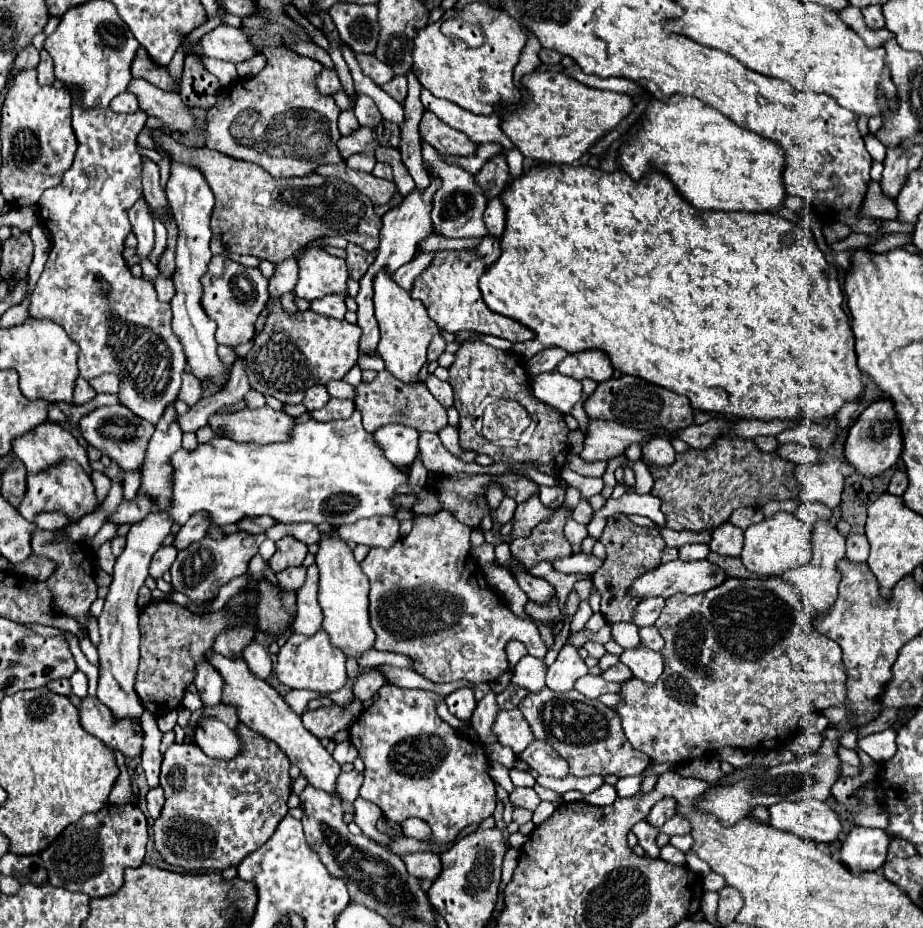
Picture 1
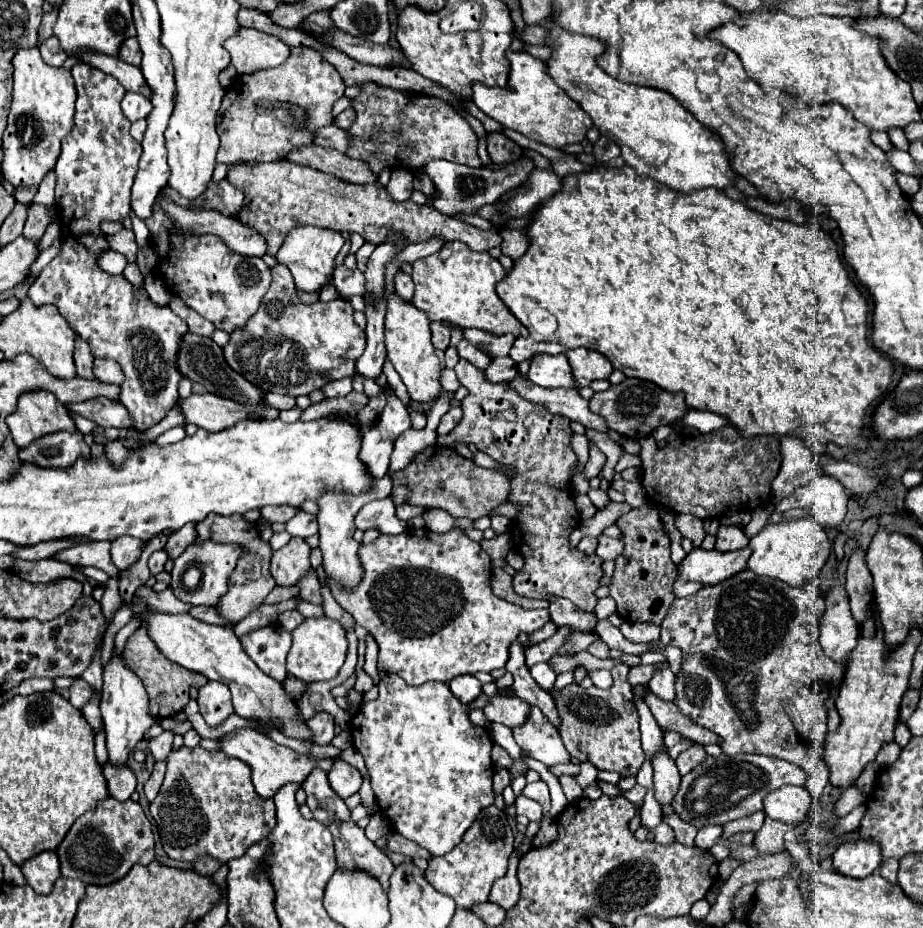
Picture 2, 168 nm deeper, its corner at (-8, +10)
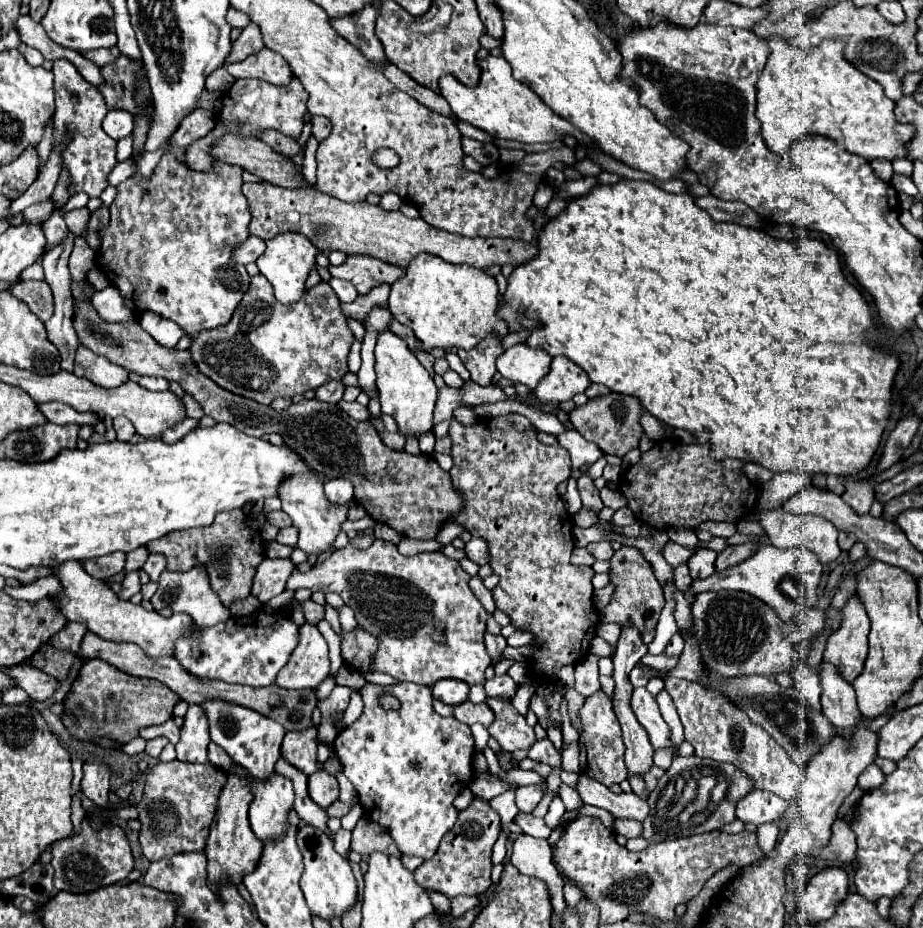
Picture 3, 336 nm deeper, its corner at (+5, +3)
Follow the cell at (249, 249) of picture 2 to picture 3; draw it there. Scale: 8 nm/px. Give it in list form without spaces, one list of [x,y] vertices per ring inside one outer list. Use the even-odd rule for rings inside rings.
[[[248,237],[244,243],[236,245],[232,251],[232,259],[240,265],[248,265],[252,261],[256,261],[260,255],[264,253],[264,241],[258,237]]]

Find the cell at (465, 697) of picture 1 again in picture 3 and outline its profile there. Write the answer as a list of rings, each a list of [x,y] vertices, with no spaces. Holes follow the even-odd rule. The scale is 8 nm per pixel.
[[[454,679],[438,681],[438,683],[434,683],[434,687],[432,687],[434,699],[438,699],[438,701],[442,701],[442,703],[446,703],[446,705],[452,705],[452,707],[460,705],[462,701],[466,701],[466,699],[468,699],[468,691],[470,691],[470,687],[468,687],[466,683],[454,681]]]

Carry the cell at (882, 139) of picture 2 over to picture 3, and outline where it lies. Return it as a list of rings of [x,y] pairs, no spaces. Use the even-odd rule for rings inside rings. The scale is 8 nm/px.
[[[874,159],[870,165],[872,165],[872,169],[876,171],[876,175],[880,179],[890,181],[890,177],[892,177],[892,163],[890,161],[886,161],[886,159]]]

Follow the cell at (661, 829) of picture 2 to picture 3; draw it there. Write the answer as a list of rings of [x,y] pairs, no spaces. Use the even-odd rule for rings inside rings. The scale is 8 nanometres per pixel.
[[[616,819],[616,833],[624,837],[640,837],[642,835],[642,823],[630,821],[630,819]]]

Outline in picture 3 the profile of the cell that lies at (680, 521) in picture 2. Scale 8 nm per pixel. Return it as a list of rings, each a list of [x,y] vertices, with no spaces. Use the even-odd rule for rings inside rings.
[[[680,563],[678,567],[674,567],[674,583],[680,591],[684,591],[690,583],[692,583],[692,577],[688,573],[688,565],[686,563]]]

